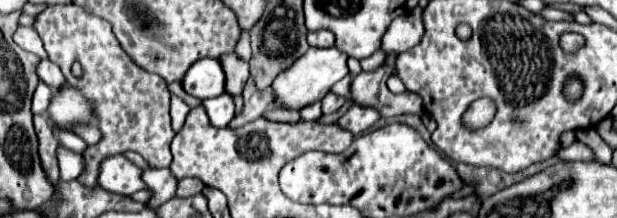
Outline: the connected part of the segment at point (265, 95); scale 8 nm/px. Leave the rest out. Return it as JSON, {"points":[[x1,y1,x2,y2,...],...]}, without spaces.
{"points":[[254,78,248,80,242,96,244,96,244,112,236,116,228,126,242,126,246,122,252,122,260,118,270,106,274,106,274,90,272,88,266,88,264,92,258,90,254,84]]}

